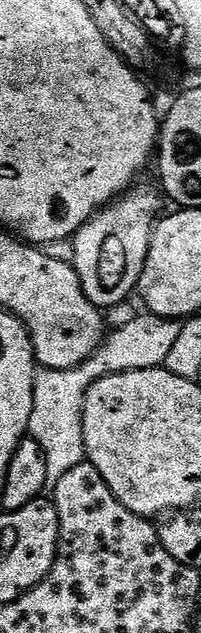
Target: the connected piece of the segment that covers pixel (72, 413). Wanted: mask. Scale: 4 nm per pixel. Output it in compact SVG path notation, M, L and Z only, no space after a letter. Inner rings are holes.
M148 312L140 313L128 325L114 329L101 347L75 369L43 368L34 375L27 434L43 449L47 465L46 491L55 490L63 476L86 459L82 412L87 391L99 379L111 374L160 369L179 337L181 325L180 319L158 317Z

